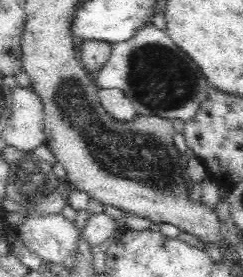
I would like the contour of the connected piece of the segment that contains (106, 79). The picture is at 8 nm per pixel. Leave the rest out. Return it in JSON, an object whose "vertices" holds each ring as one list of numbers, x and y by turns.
{"vertices":[[153,24,139,29,129,40,113,44,110,58,96,73,94,82,100,89,124,91,138,115,184,122,195,119,209,99,211,85,199,66]]}

